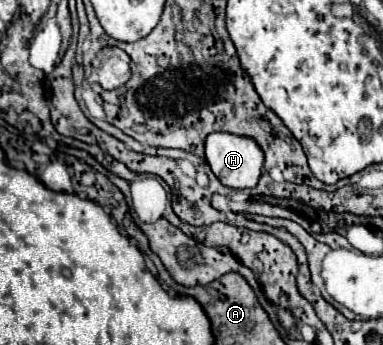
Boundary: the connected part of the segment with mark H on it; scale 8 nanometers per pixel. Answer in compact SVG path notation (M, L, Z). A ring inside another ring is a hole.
M210 133L206 139L206 161L222 185L246 189L258 185L264 151L250 137Z

